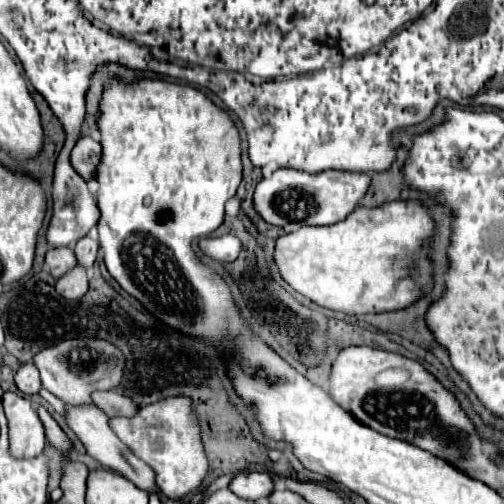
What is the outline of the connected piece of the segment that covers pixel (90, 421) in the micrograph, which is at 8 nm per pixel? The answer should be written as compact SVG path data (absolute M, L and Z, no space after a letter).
M65 404L65 422L67 426L75 432L75 436L83 442L85 450L89 456L93 456L95 460L99 460L103 466L119 472L121 476L127 476L135 486L139 486L141 490L151 490L151 492L159 492L159 488L155 486L151 468L143 462L139 462L139 458L135 458L127 446L123 446L123 442L119 442L119 438L111 432L111 428L107 426L107 416L93 404L85 404L85 406L73 406L73 404Z

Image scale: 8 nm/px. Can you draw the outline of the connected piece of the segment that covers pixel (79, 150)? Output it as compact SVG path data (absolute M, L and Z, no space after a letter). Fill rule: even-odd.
M83 136L71 152L71 164L83 178L87 178L87 182L93 182L97 176L101 156L101 144L89 136Z

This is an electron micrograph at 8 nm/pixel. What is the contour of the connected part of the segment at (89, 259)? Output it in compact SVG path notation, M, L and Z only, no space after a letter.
M85 236L81 238L77 244L75 244L75 256L77 256L77 262L85 268L91 268L97 260L97 252L99 252L99 242L93 240L91 236Z

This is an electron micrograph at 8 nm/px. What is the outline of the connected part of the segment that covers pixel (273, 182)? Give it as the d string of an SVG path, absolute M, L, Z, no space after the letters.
M279 168L269 178L263 178L253 194L255 212L271 226L293 232L299 226L327 226L351 214L369 188L369 174L323 170L309 174L295 168Z

